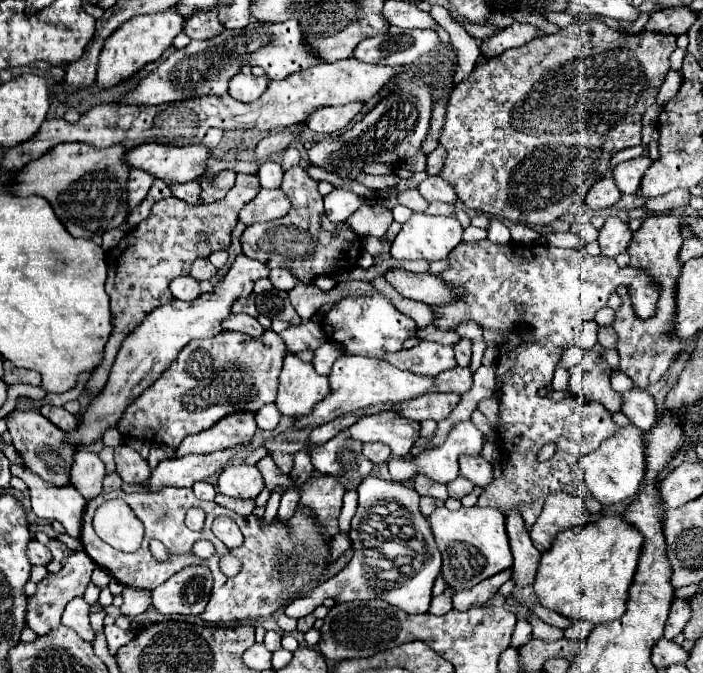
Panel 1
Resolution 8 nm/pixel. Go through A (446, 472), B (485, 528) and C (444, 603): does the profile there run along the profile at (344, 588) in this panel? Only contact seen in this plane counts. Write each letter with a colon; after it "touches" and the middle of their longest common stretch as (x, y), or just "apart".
A: touches (399, 481)
B: touches (436, 544)
C: touches (429, 604)

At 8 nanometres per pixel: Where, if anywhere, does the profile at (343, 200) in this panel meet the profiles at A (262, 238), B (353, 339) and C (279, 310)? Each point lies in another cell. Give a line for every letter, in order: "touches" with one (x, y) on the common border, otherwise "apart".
A: touches (327, 216)
B: apart
C: apart

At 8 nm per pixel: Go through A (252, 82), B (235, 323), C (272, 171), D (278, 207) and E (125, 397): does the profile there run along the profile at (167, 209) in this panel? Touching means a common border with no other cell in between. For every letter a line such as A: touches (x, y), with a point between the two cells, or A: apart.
A: apart
B: apart
C: touches (259, 180)
D: touches (247, 203)
E: touches (130, 333)

